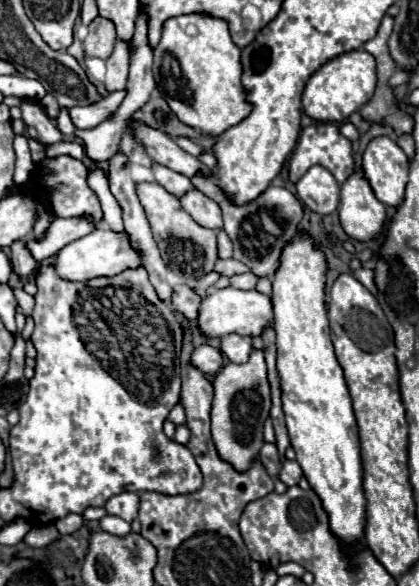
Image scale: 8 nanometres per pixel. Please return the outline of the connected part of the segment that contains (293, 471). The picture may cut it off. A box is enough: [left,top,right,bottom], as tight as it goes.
[278,461,302,487]

